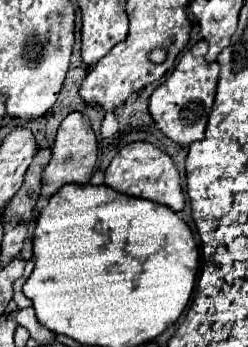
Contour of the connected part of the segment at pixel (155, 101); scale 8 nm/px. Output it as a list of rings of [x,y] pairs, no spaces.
[[[199,40],[195,46],[191,46],[181,60],[177,62],[175,70],[167,76],[167,80],[155,88],[149,100],[149,114],[157,122],[159,130],[169,136],[173,142],[189,146],[195,140],[203,138],[203,130],[207,126],[207,116],[213,108],[215,100],[215,88],[219,80],[219,64],[207,62],[207,42]]]

